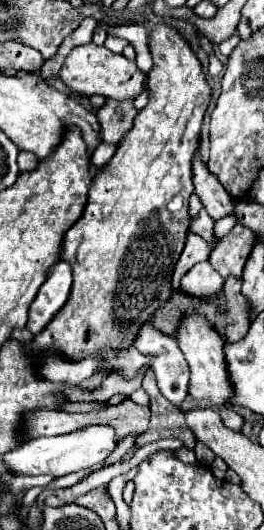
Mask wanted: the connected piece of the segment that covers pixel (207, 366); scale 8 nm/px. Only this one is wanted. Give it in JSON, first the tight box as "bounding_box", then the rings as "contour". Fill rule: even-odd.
{"bounding_box":[178,310,244,430],"contour":[[[188,310],[186,318],[182,320],[180,328],[178,328],[178,346],[190,366],[190,384],[188,384],[188,394],[194,400],[208,400],[220,414],[222,422],[226,428],[230,430],[242,430],[244,426],[244,418],[234,410],[232,398],[234,398],[234,384],[228,378],[228,368],[226,368],[226,356],[224,356],[224,340],[222,336],[202,318],[198,316],[198,312]]]}

